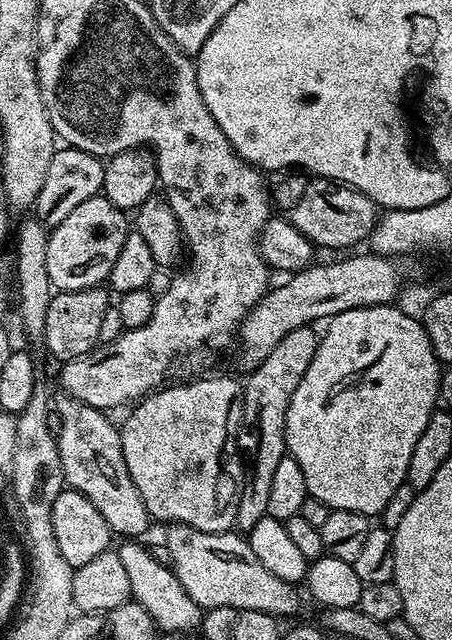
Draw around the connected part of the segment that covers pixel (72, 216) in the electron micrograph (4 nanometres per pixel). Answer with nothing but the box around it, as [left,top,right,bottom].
[46,194,130,291]

